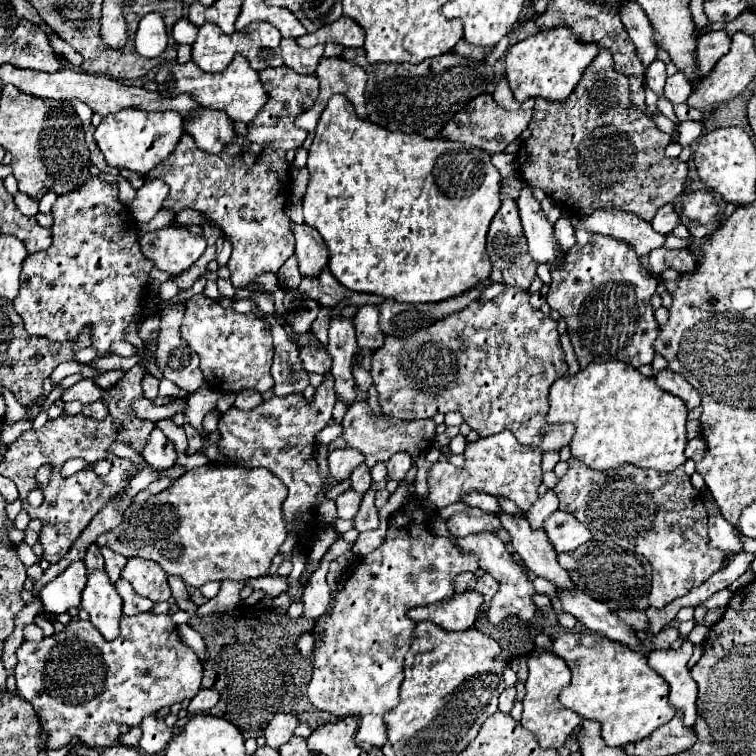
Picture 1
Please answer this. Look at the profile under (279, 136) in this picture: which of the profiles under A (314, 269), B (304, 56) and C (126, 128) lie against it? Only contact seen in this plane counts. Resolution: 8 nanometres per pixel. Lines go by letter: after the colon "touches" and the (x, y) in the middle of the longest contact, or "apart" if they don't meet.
A: touches (293, 237)
B: touches (297, 71)
C: touches (166, 157)

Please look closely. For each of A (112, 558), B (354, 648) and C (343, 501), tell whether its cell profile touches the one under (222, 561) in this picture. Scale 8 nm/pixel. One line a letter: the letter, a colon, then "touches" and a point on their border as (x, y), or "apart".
A: touches (116, 552)
B: apart
C: apart

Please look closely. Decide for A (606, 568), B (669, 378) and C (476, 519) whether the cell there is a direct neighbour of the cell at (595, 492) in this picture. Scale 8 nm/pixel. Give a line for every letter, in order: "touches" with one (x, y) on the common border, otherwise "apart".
A: touches (635, 553)
B: apart
C: apart

